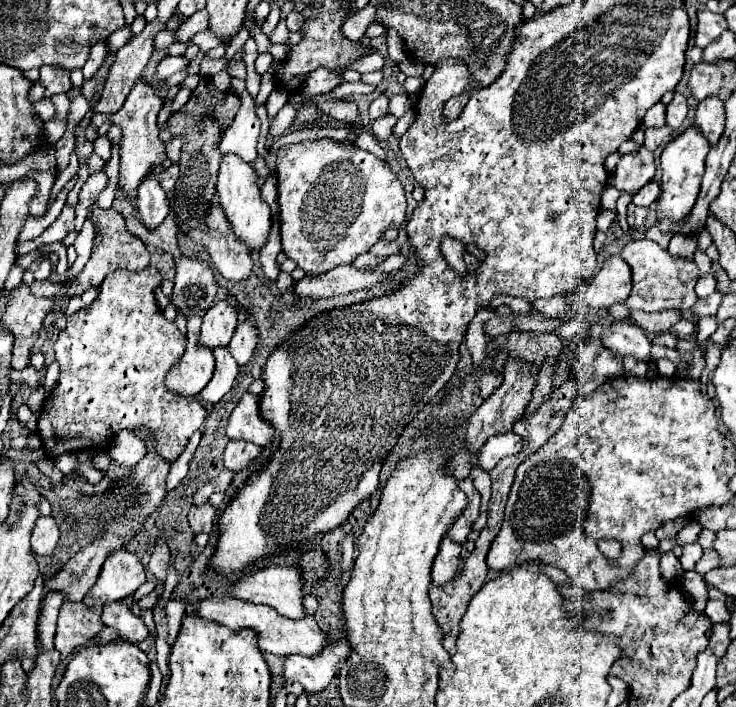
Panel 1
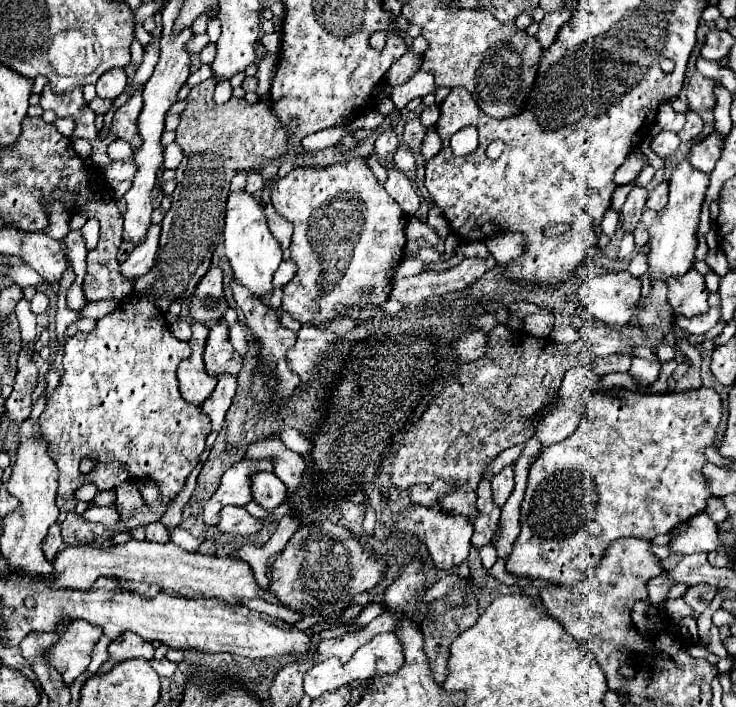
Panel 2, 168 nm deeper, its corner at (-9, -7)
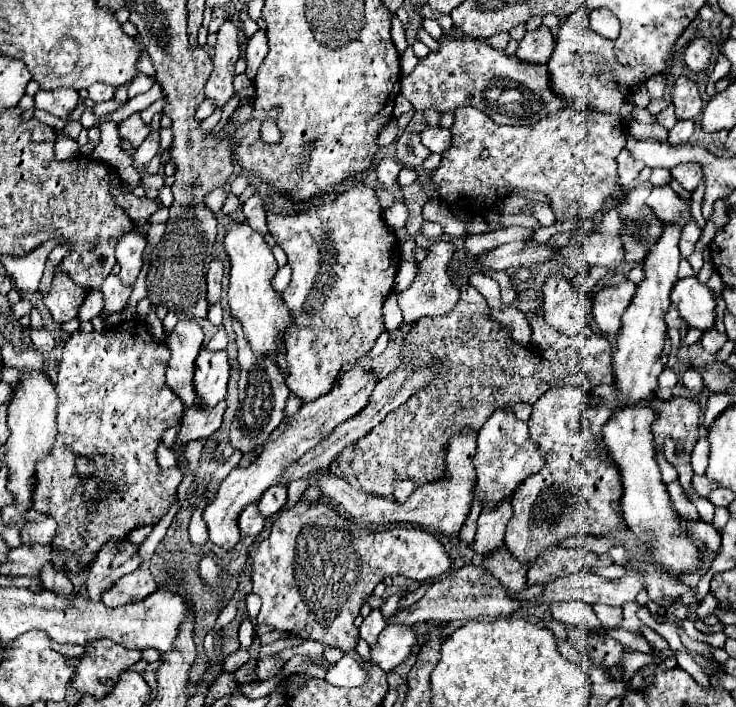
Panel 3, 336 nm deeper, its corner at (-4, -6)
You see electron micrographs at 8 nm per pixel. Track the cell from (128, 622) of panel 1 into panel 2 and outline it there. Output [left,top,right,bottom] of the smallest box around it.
[98,633,154,675]

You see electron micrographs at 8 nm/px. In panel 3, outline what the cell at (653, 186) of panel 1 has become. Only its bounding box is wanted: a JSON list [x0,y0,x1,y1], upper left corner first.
[647,186,691,224]

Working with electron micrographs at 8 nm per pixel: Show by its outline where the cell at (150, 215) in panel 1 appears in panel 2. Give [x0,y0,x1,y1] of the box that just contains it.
[120,225,160,281]

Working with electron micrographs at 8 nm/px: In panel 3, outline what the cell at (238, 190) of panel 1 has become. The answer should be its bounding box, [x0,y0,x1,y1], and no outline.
[225,220,291,354]

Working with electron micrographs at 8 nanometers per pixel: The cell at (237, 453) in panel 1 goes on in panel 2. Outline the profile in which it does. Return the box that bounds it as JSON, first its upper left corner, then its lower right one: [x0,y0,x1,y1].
[252,473,286,511]

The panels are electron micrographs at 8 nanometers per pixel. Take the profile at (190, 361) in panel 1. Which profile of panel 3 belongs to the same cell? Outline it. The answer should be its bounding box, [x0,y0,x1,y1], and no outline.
[167,320,203,408]

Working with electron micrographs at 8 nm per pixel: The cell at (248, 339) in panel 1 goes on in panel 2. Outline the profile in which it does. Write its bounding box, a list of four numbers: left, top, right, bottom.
[230,323,248,355]

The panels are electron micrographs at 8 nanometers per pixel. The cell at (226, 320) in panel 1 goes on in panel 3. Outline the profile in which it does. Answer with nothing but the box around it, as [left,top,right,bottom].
[195,348,229,406]

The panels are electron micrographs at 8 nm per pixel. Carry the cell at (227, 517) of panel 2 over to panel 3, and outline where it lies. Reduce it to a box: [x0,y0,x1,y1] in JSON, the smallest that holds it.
[237,504,265,536]

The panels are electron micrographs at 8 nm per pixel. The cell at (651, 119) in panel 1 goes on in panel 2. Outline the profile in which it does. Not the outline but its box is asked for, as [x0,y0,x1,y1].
[658,105,686,133]

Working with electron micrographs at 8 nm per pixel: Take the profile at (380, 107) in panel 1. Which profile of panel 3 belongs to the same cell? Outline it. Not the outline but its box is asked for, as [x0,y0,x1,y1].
[377,158,403,188]

